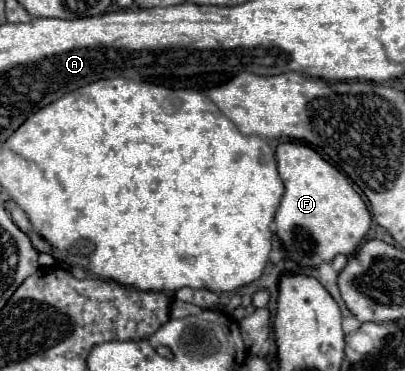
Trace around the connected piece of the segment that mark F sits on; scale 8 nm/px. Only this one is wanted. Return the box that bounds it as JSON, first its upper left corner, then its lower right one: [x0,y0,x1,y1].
[275,142,371,268]

